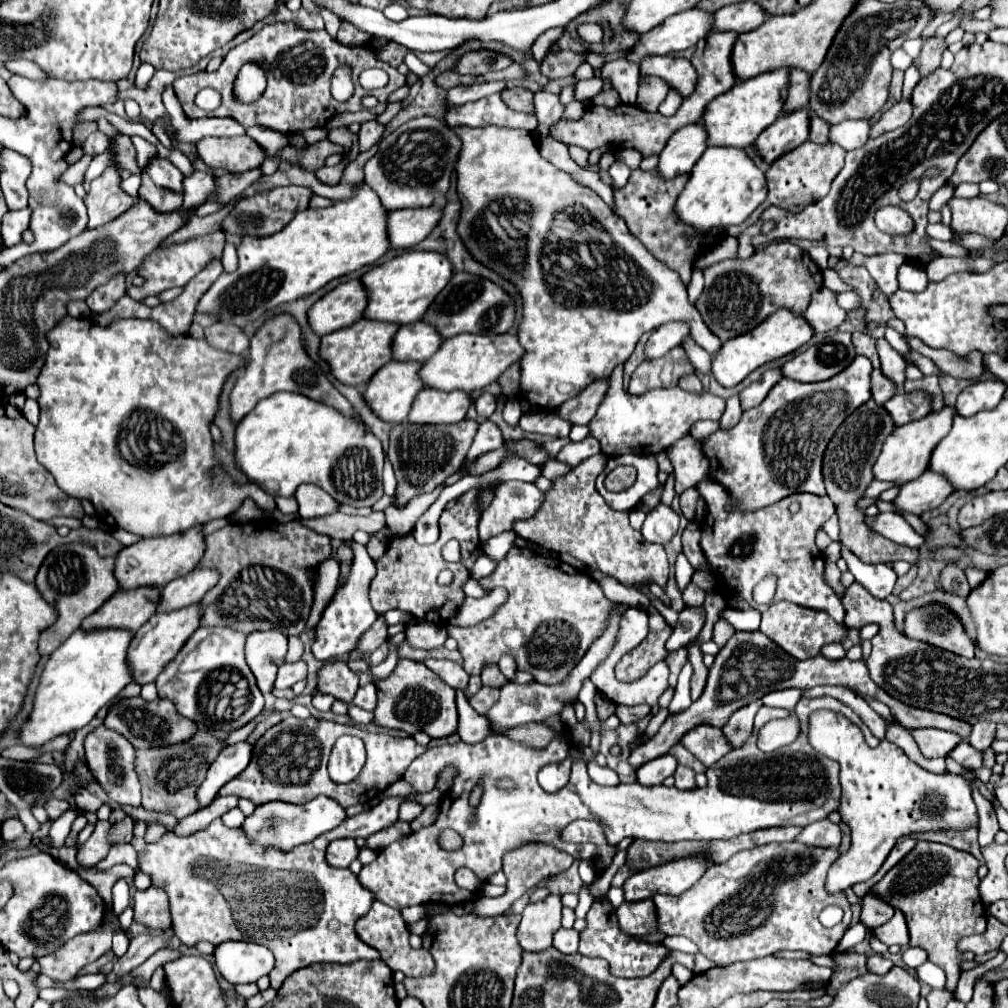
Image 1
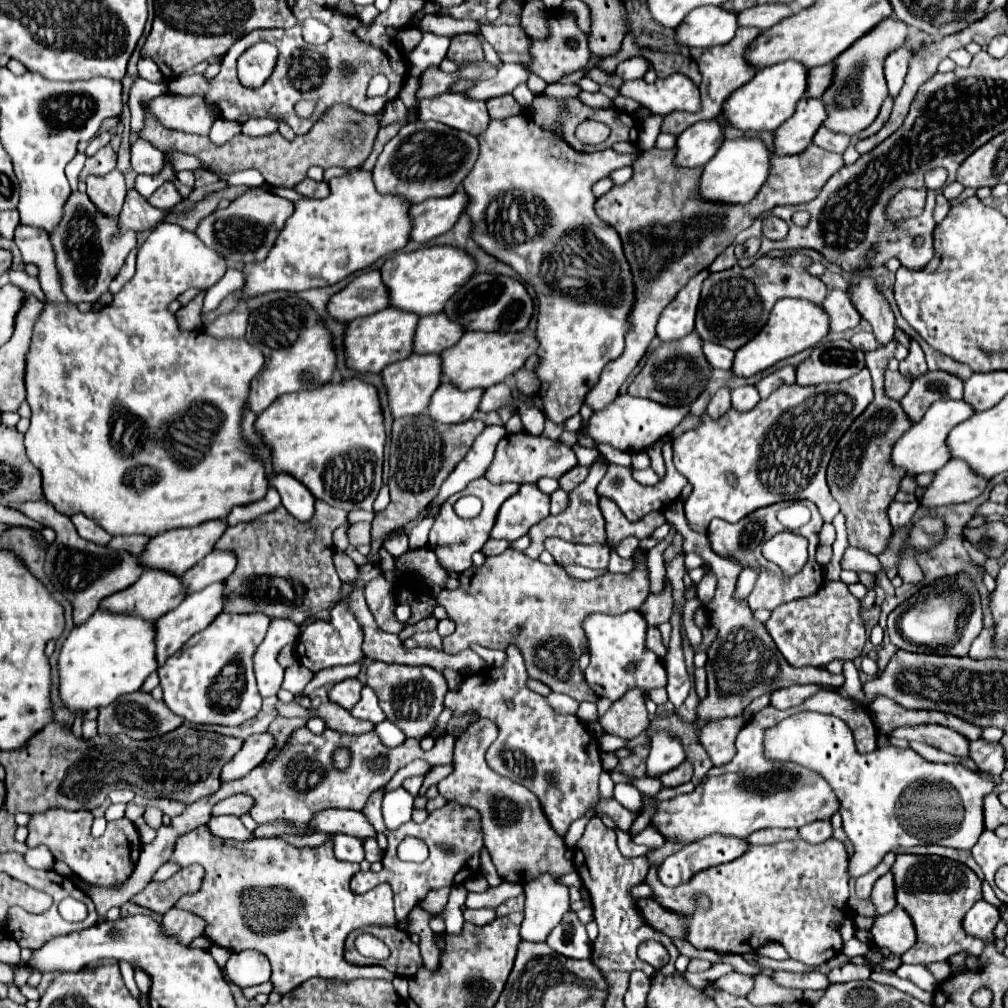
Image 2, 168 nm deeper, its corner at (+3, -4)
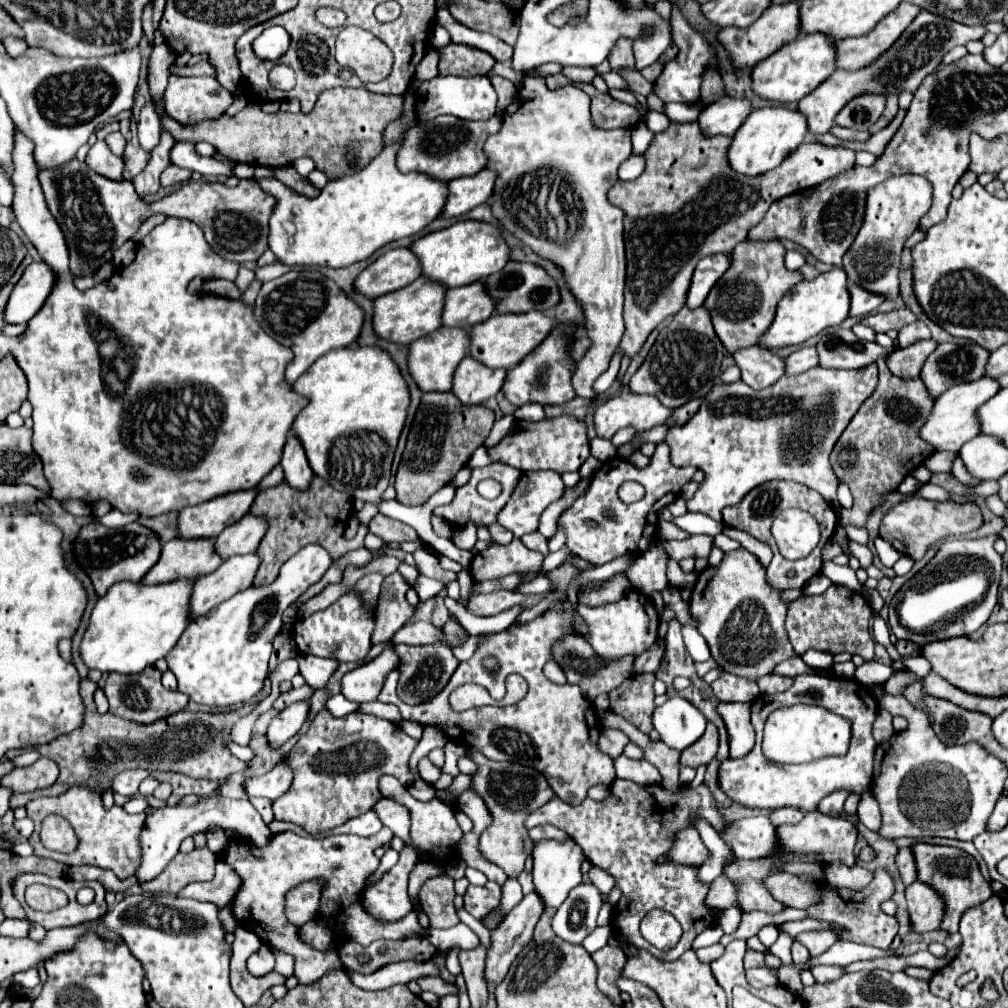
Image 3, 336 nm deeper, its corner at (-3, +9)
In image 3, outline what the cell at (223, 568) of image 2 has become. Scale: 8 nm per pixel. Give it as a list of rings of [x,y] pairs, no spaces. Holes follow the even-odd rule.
[[[244,514],[240,518],[240,522],[228,526],[216,538],[216,552],[224,560],[228,560],[236,554],[252,554],[252,552],[256,552],[266,530],[268,530],[268,522],[262,516]]]

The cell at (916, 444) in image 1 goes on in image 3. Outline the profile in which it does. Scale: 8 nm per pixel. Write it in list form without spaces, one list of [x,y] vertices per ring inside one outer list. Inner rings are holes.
[[[982,376],[980,380],[974,380],[974,382],[964,382],[964,384],[952,386],[950,390],[946,390],[942,396],[936,398],[934,410],[932,410],[928,422],[922,426],[920,436],[928,444],[932,444],[936,450],[958,452],[964,442],[968,442],[968,440],[972,440],[974,436],[980,434],[980,420],[978,420],[976,412],[998,390],[1000,390],[1000,384],[996,384],[996,380],[992,380],[988,376]]]

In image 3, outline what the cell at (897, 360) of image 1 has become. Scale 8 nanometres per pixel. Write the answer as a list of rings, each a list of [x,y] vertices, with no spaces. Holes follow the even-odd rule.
[[[902,174],[884,180],[876,188],[868,190],[868,204],[864,210],[864,224],[852,242],[852,248],[844,254],[844,272],[850,282],[856,282],[870,292],[898,296],[898,270],[900,254],[908,236],[918,228],[920,218],[932,204],[932,184],[924,176]]]

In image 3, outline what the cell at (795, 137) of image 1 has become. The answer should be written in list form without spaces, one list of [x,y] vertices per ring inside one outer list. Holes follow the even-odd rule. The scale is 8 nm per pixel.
[[[922,10],[914,22],[902,32],[902,36],[886,50],[882,52],[870,66],[860,68],[856,72],[848,70],[836,70],[824,84],[820,84],[814,92],[804,96],[800,100],[798,110],[806,114],[808,118],[808,128],[810,134],[826,134],[834,126],[836,114],[848,104],[848,100],[854,100],[856,96],[862,94],[884,94],[888,96],[888,84],[890,84],[890,94],[900,94],[900,92],[916,92],[922,80],[932,74],[946,52],[950,52],[954,46],[966,44],[970,40],[980,40],[986,34],[986,26],[964,26],[960,22],[936,16],[928,10]]]

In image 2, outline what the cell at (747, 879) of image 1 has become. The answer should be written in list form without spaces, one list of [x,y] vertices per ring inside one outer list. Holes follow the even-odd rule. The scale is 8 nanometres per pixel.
[[[802,839],[794,841],[782,841],[774,845],[758,845],[750,847],[738,861],[730,861],[718,867],[704,869],[702,873],[694,875],[690,883],[680,887],[664,887],[654,869],[648,871],[646,883],[654,891],[654,899],[658,903],[678,913],[686,921],[684,939],[692,943],[698,949],[710,949],[716,953],[756,953],[762,945],[768,941],[784,945],[784,949],[790,953],[792,959],[806,963],[806,965],[820,965],[828,959],[832,959],[842,949],[842,937],[840,927],[846,919],[846,903],[848,903],[848,875],[846,875],[848,855],[840,841],[828,839],[820,845],[810,845]],[[698,895],[704,895],[710,899],[710,907],[702,909],[698,905]]]

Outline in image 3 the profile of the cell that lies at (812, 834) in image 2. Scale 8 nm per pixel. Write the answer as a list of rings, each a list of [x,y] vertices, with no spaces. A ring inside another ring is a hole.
[[[840,790],[840,792],[832,792],[828,794],[824,800],[820,800],[818,804],[818,810],[822,814],[828,814],[828,816],[838,816],[842,812],[842,806],[844,806],[844,800],[850,796],[848,790]]]

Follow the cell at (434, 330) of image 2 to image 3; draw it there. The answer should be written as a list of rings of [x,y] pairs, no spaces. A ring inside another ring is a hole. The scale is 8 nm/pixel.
[[[468,284],[460,288],[450,288],[446,292],[446,304],[442,312],[442,326],[472,328],[492,316],[496,300],[484,292],[484,284]]]

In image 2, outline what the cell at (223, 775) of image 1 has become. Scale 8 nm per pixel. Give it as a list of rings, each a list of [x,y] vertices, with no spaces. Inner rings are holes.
[[[268,733],[250,735],[244,739],[242,749],[222,767],[222,783],[242,779],[248,775],[256,765],[268,759],[268,751],[274,747],[274,739]]]

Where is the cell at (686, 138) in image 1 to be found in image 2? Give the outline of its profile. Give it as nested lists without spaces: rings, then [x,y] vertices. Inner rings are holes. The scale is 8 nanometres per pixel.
[[[714,119],[698,121],[690,125],[676,137],[676,157],[674,165],[678,167],[702,167],[710,161],[724,141],[722,125]]]

